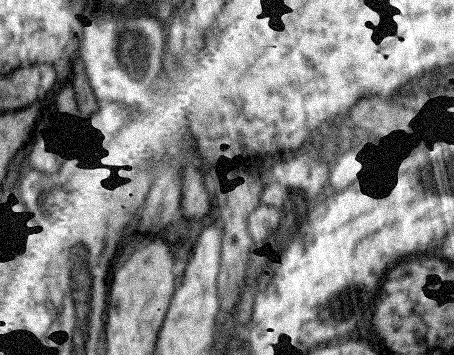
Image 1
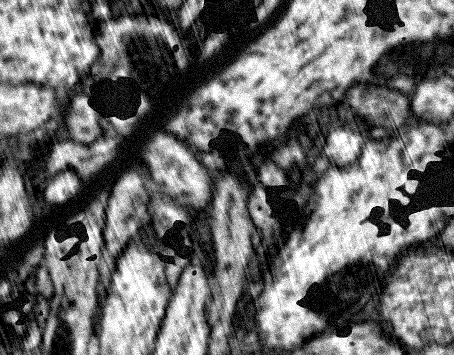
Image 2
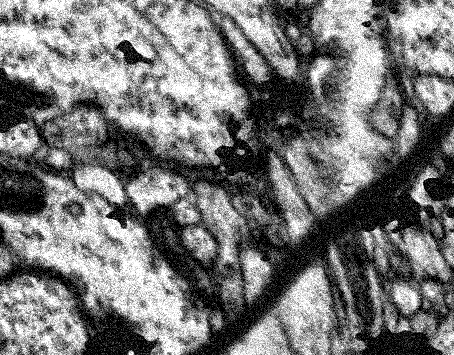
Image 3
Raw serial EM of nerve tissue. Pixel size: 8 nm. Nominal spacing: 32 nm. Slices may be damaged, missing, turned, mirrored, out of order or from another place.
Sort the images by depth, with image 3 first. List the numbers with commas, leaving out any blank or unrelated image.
3, 1, 2

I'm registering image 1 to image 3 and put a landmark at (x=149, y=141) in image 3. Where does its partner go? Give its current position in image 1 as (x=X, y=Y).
(x=306, y=126)

